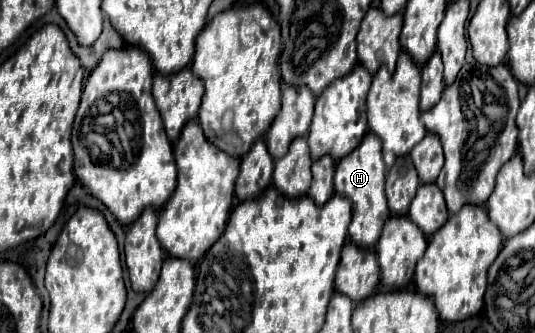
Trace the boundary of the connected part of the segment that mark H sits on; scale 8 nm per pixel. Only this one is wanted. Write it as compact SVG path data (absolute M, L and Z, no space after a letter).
M366 134L358 148L354 148L348 156L336 162L334 170L334 190L336 194L348 198L352 202L352 222L348 228L350 240L360 248L374 248L384 222L390 218L390 210L386 206L384 196L384 178L386 178L386 164L382 160L382 144L380 138L374 134Z

